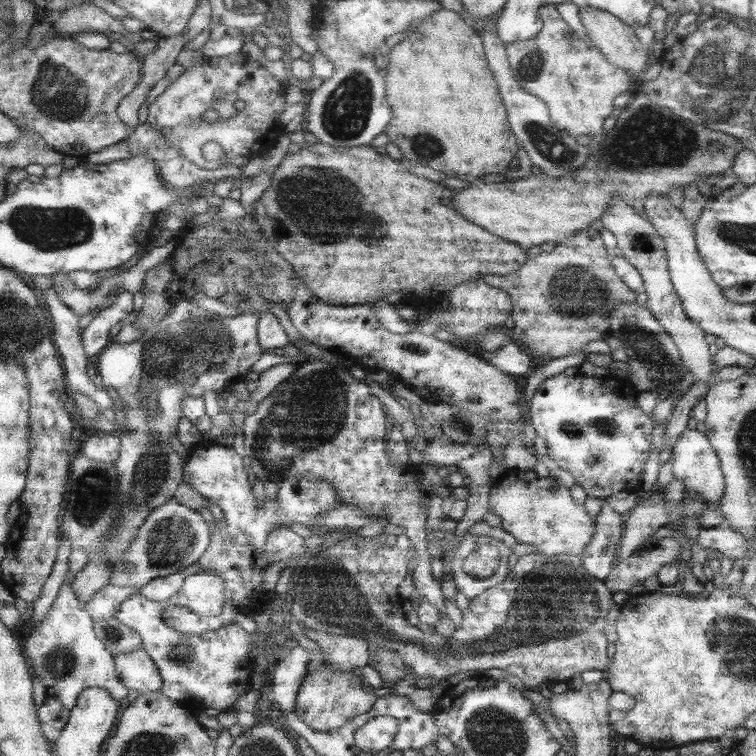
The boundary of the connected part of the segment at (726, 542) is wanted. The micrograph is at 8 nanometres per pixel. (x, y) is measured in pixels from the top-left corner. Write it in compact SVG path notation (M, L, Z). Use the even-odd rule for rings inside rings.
M727 521L715 527L701 528L698 536L698 544L703 549L718 550L730 559L744 558L751 543L740 532L732 530Z

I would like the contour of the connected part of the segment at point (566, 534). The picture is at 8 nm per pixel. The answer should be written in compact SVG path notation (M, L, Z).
M510 470L492 486L488 497L489 512L500 516L501 528L512 534L517 542L532 544L536 554L579 557L592 540L595 520L586 513L584 505L572 499L568 488L550 482L550 476L532 480L529 471Z

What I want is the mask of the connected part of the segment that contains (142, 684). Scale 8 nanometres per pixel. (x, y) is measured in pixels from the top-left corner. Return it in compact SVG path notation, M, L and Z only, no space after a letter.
M143 646L132 652L120 653L117 671L124 684L141 695L160 692L166 686L158 663Z

